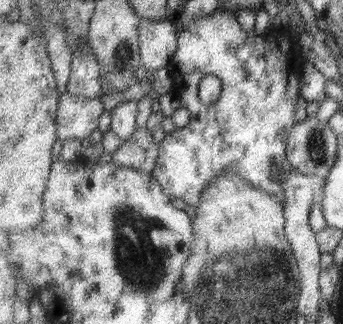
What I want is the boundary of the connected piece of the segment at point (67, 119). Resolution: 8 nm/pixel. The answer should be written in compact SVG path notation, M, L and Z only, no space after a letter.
M63 94L58 113L59 140L79 139L86 143L88 137L99 127L99 119L105 113L101 97L93 99Z

